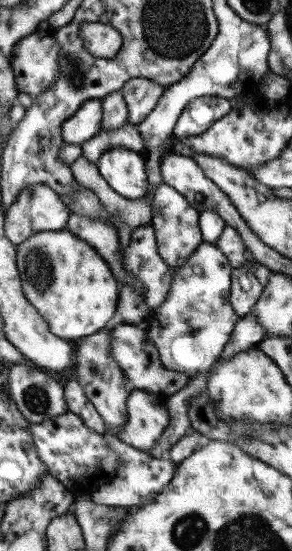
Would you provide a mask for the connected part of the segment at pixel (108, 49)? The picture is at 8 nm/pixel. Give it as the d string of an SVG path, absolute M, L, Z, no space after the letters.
M82 22L78 28L85 49L94 57L112 58L121 47L121 36L109 24Z

